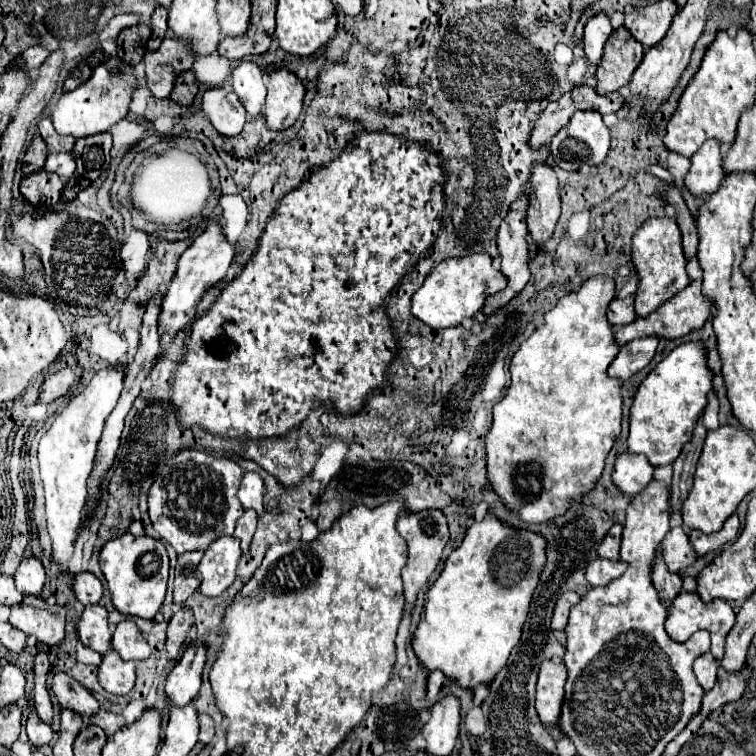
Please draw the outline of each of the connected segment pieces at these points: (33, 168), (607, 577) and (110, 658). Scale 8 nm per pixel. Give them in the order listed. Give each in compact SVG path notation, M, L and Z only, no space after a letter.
M36 134L24 154L24 160L22 160L22 174L24 176L30 176L34 172L40 172L44 162L46 162L46 156L48 156L48 148L44 144L44 140Z
M598 558L586 568L586 580L592 586L606 586L612 580L620 578L626 572L626 568L628 568L626 562L612 562L612 560Z
M108 650L98 668L98 682L106 692L128 694L136 682L136 666L122 660L116 650Z

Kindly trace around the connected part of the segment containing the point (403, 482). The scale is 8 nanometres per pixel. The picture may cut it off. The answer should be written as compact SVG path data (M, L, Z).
M358 460L354 464L344 464L342 470L330 480L326 486L326 492L320 500L320 516L316 520L320 530L328 530L334 520L338 520L342 514L352 510L354 506L368 506L376 508L384 502L390 500L404 500L404 510L406 512L420 512L426 508L446 508L452 500L446 496L438 486L436 480L418 464L412 462L378 462L378 460Z

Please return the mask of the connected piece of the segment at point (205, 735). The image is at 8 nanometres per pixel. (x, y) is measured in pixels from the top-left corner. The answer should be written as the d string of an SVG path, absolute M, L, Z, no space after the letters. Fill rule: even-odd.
M200 714L198 716L198 724L200 724L200 742L202 744L208 744L210 740L212 740L212 736L214 736L214 722L212 722L212 718L210 716L206 716L206 714Z

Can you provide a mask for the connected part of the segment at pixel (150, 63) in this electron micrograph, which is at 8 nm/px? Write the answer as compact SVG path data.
M166 38L156 52L146 52L146 80L152 96L168 98L172 92L174 76L188 70L192 62L192 52L188 52L188 48L180 48L176 38Z

